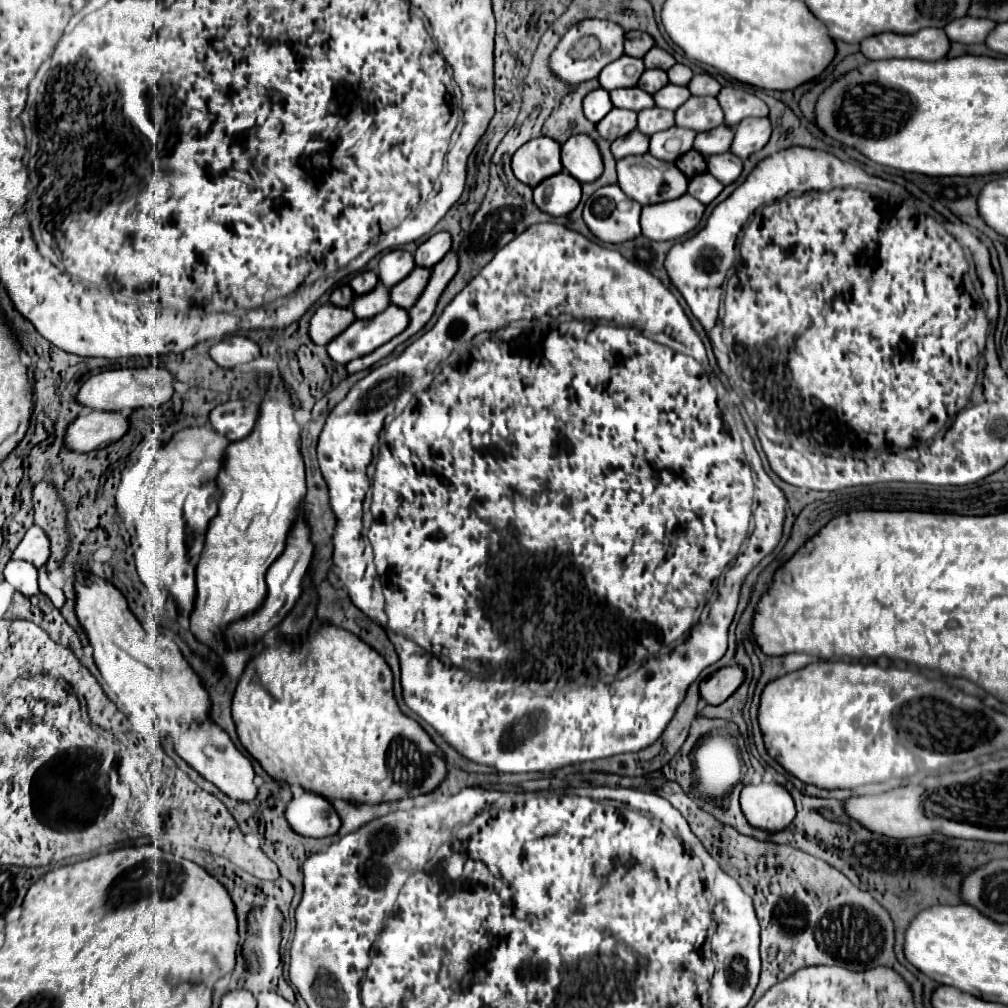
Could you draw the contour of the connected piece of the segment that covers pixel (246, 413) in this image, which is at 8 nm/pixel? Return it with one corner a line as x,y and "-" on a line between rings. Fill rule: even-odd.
236,399
218,405
210,413
210,425
230,441
240,441
252,433
256,423
258,403
248,399

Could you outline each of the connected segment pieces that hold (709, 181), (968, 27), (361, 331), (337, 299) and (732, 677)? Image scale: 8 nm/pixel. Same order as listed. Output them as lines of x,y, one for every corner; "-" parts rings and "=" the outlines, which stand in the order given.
698,173
696,177
690,179
690,185
688,185
688,193
698,201
702,201
704,205
716,199
722,189
724,185
720,185
720,181
716,181
716,177
712,177
710,173
=
964,17
964,19
956,19
952,23
948,23
944,27
946,35
952,41
958,43
984,43
988,31
992,31
996,27
994,21
984,21
984,19
976,19
976,17
=
390,305
372,319
356,319
344,333
328,343
328,355
346,365
352,359
372,353
408,327
408,311
=
340,285
330,295
330,301
334,305
338,305
338,307
350,307
352,299
354,299
354,293
352,293
352,287
350,285
=
722,667
716,673
712,673
708,679
700,681
700,697
708,705
720,705
724,703
744,681
744,669
742,667

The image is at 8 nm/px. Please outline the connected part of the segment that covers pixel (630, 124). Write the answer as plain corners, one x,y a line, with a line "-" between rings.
614,107
598,125
598,133
608,139
614,141
618,137
628,135
630,131
636,129
636,113
630,109
618,109

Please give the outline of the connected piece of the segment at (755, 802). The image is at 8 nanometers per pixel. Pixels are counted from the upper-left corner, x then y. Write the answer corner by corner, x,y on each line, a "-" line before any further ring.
778,783
746,785
740,793
740,809
752,827
768,833
786,829
796,815
790,793

